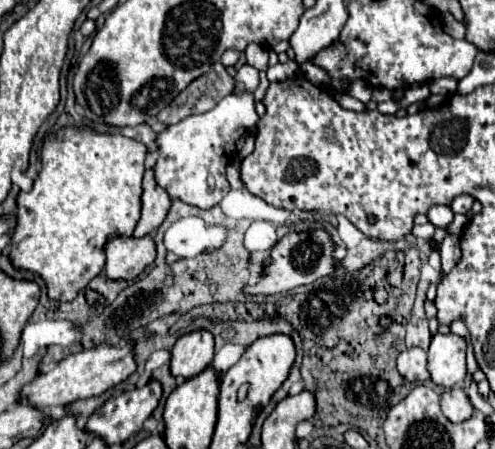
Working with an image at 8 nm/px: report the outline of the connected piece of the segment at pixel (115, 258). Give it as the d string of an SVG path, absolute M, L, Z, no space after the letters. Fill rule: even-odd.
M150 235L142 239L116 237L106 245L104 273L112 281L130 281L138 277L156 257L156 247Z

